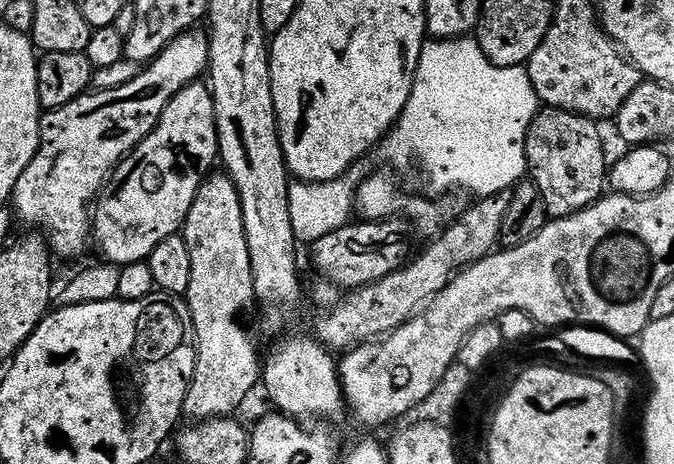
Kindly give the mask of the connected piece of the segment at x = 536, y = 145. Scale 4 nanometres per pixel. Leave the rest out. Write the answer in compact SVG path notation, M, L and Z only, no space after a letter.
M545 107L528 131L528 167L542 203L552 220L563 220L595 204L605 195L610 160L604 157L601 126L595 119L566 110Z

